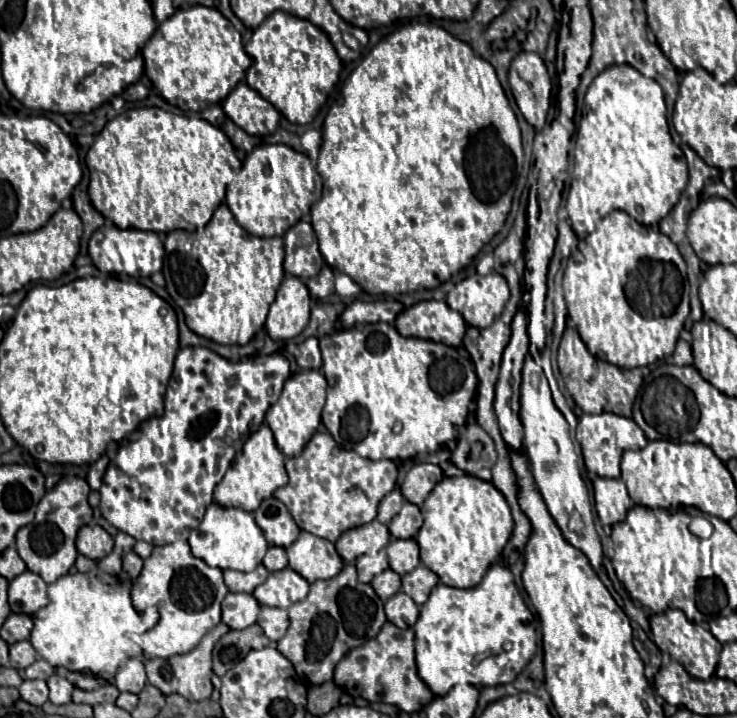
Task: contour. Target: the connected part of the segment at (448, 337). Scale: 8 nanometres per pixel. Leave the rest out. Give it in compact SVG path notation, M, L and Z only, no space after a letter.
M421 301L405 309L395 327L403 337L419 337L451 347L461 345L467 329L461 313L449 309L445 301Z

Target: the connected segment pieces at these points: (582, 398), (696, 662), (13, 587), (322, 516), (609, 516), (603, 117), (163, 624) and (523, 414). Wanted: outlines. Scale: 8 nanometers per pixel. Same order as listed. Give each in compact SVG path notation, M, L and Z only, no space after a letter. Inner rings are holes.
M565 329L563 341L559 345L557 361L559 361L559 371L563 375L565 387L575 399L575 403L585 413L595 413L595 415L609 411L621 417L631 417L631 405L634 404L639 389L642 387L644 377L650 374L648 367L623 370L607 361L593 357L575 329Z
M669 609L665 613L651 615L649 621L651 621L651 633L653 633L655 645L663 653L669 653L671 659L679 661L693 677L697 677L701 681L707 681L715 673L719 653L721 653L721 643L709 631L705 631L703 627L687 621L685 613L681 613L679 609Z
M33 571L21 573L13 581L9 581L11 611L33 615L37 609L41 609L49 603L45 591L47 591L47 585L37 573L33 573Z
M315 433L303 453L285 461L289 483L275 491L275 497L289 509L299 529L331 543L343 531L365 525L377 517L379 501L395 487L397 469L389 459L363 459L353 451L337 447L329 433Z
M597 477L593 481L595 511L603 525L613 525L627 517L627 511L633 507L625 485L617 479Z
M631 65L607 67L595 77L585 95L585 107L575 145L575 167L567 211L577 237L583 239L587 235L587 221L597 221L597 217L605 217L615 209L629 213L641 225L657 225L675 207L687 187L687 181L687 161L683 151L671 139L665 117L665 99L659 83L641 75Z
M187 541L153 547L153 553L143 561L141 575L131 587L131 601L139 613L143 613L147 607L159 605L157 625L135 637L143 657L169 659L195 649L205 633L221 621L221 601L227 593L229 589L223 583L223 571L209 567L203 559L195 557Z
M531 355L525 357L525 365L523 365L523 381L521 381L521 409L519 409L519 417L523 423L523 445L527 449L529 461L531 461L531 471L535 477L535 483L545 499L545 505L549 509L549 513L553 515L553 519L557 521L559 529L563 531L565 539L581 549L587 559L591 561L591 565L595 569L601 567L601 559L603 559L603 551L601 551L601 541L599 535L595 531L595 523L593 523L593 513L591 513L591 501L589 501L589 491L581 479L581 473L577 469L577 455L569 437L569 423L565 421L563 413L555 407L553 397L551 397L551 389L549 383L545 379L543 369L533 361ZM573 513L579 513L581 521L583 521L583 533L575 533L569 529L569 519Z

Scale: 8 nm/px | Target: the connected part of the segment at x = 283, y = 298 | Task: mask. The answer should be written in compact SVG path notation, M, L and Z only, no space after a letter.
M287 277L281 287L277 289L277 299L273 301L271 309L269 309L269 315L267 315L267 323L265 323L265 329L269 333L269 337L273 341L283 341L283 339L291 339L291 337L297 337L305 325L309 323L309 309L311 309L311 297L309 297L309 291L305 287L305 283L299 279L299 277Z

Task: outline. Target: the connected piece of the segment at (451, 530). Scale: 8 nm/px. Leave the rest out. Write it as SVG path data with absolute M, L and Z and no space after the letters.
M471 475L446 477L435 485L425 499L421 513L423 525L415 537L421 549L421 561L441 583L457 589L475 587L493 565L511 537L513 517L501 493L487 481Z

